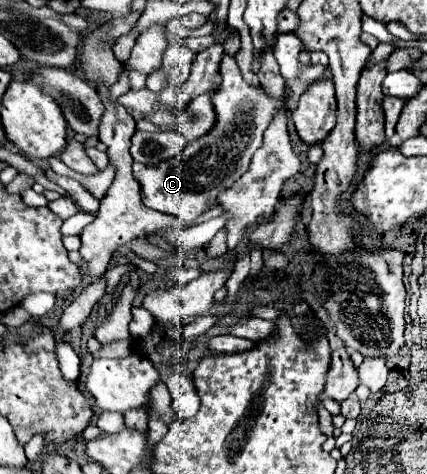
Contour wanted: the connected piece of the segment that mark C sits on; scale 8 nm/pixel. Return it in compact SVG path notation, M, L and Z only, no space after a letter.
M224 55L220 73L224 81L212 97L216 127L212 127L208 135L188 143L176 159L168 159L158 165L134 163L134 179L140 183L142 203L146 207L184 219L184 203L188 203L188 219L192 219L192 215L200 215L214 207L216 195L248 171L252 155L262 145L262 135L274 119L280 101L272 99L264 87L244 81L236 59L230 55Z

